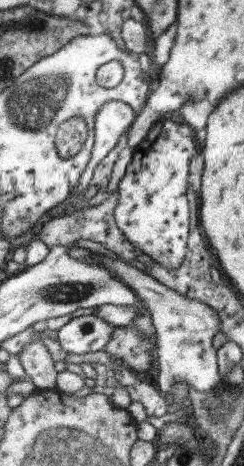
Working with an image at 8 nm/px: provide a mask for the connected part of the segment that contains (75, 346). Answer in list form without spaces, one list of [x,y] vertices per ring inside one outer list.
[[[93,315],[73,317],[59,327],[55,339],[67,354],[85,354],[103,350],[111,338],[113,326]]]

